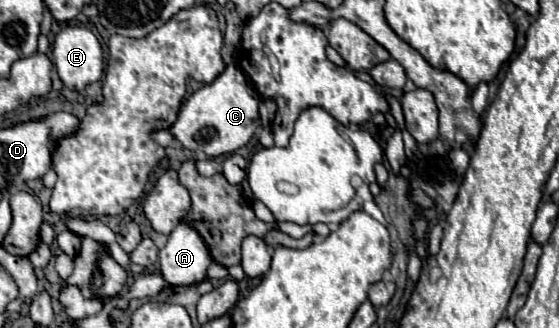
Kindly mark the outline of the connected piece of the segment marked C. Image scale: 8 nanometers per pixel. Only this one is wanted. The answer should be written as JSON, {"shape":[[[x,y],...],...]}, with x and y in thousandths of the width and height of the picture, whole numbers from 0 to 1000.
{"shape":[[[413,195],[399,213],[399,226],[385,238],[381,256],[360,262],[324,317],[320,354],[313,378],[302,390],[302,402],[335,457],[345,463],[360,457],[377,482],[413,470],[449,427],[463,378],[460,323],[463,323],[463,299],[453,256],[424,195]]]}

